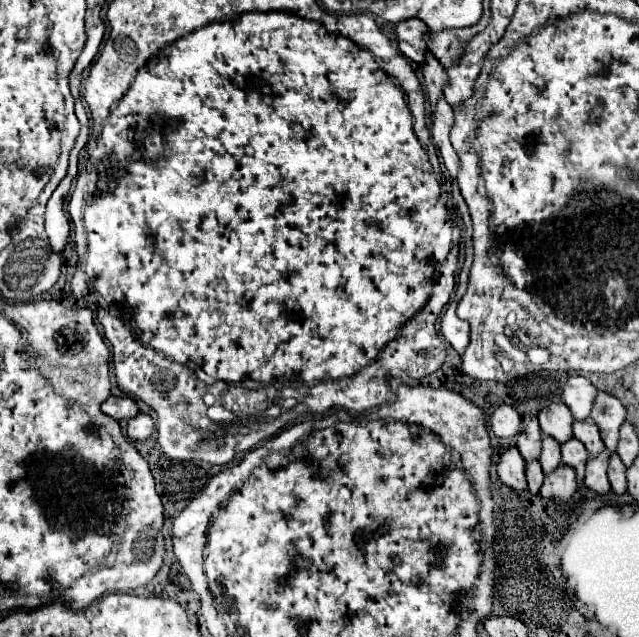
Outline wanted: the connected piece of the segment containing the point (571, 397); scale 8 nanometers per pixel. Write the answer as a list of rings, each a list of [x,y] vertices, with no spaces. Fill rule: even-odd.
[[[571,375],[563,387],[563,401],[571,409],[575,421],[589,419],[597,389],[581,375]]]

